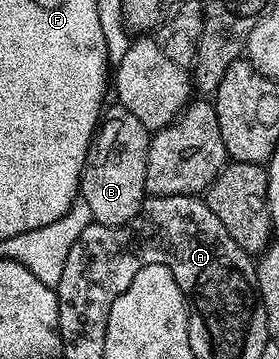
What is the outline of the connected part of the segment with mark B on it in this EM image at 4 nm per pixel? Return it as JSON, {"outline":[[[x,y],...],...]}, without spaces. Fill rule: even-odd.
{"outline":[[[114,103],[105,110],[105,120],[95,132],[94,142],[82,168],[80,199],[88,203],[94,221],[99,225],[128,225],[146,200],[146,172],[151,130],[136,119],[123,105]]]}

